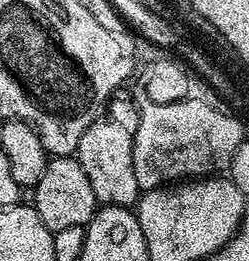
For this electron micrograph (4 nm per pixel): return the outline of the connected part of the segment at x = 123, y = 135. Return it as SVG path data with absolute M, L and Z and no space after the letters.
M100 117L95 123L88 125L88 129L84 129L76 158L84 173L88 173L88 181L92 181L92 193L96 193L99 204L133 208L140 198L136 169L132 165L134 136L129 126L126 128L124 124L106 118Z

